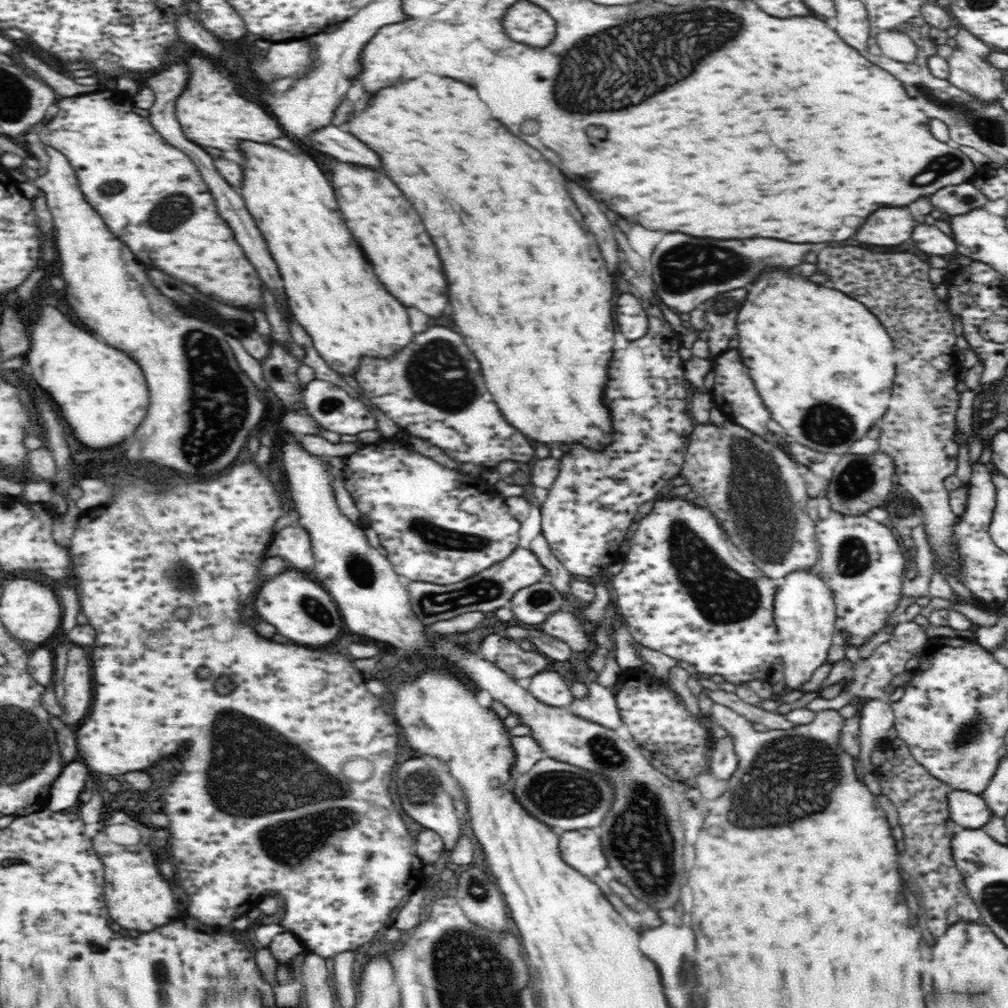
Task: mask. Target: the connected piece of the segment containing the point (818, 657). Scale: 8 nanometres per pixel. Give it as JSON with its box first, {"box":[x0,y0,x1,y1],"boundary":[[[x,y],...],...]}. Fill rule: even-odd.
{"box":[774,569,837,688],"boundary":[[[811,569],[798,570],[780,581],[774,606],[778,644],[782,648],[782,660],[786,668],[786,682],[798,688],[814,674],[814,668],[820,668],[824,664],[830,646],[837,641],[833,592],[818,573]]]}

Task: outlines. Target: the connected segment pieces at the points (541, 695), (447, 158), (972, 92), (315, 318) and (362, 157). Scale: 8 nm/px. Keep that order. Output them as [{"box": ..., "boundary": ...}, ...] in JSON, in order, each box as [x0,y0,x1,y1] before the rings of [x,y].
[{"box":[525,670,573,707],"boundary":[[[543,670],[533,674],[525,685],[536,700],[553,707],[570,706],[573,701],[572,691],[557,671]]]},{"box":[348,74,616,452],"boundary":[[[424,74],[418,80],[404,82],[396,88],[388,88],[368,104],[362,118],[350,122],[348,130],[382,156],[388,176],[392,176],[392,180],[402,188],[402,192],[414,204],[414,208],[422,216],[422,222],[432,234],[440,256],[444,256],[442,262],[446,266],[444,272],[450,282],[450,298],[452,298],[450,306],[454,308],[454,316],[456,316],[454,322],[462,330],[468,330],[468,332],[462,332],[462,336],[470,346],[470,350],[474,352],[474,356],[480,360],[486,386],[492,392],[494,400],[498,402],[508,424],[516,426],[522,434],[528,434],[528,438],[532,438],[540,446],[559,447],[561,444],[570,444],[570,446],[579,444],[594,452],[608,450],[610,444],[614,442],[614,422],[604,394],[610,380],[608,370],[614,356],[614,336],[616,336],[616,324],[612,322],[614,284],[612,284],[610,272],[606,270],[604,258],[600,258],[596,238],[588,238],[590,230],[584,222],[584,216],[580,214],[574,200],[570,198],[566,190],[566,180],[562,178],[562,174],[556,168],[552,168],[536,148],[512,136],[512,132],[504,124],[494,122],[488,106],[476,96],[476,90],[472,86],[464,82],[456,82],[452,78],[440,78],[434,74]]]},{"box":[948,30,1004,102],"boundary":[[[962,30],[960,36],[962,52],[956,52],[948,61],[948,82],[980,102],[995,102],[1004,93],[1002,69],[990,66],[980,56],[988,52],[988,46],[970,31]]]},{"box":[241,142,412,378],"boundary":[[[244,142],[244,148],[241,150],[241,154],[246,154],[248,160],[244,160],[243,168],[246,168],[246,176],[242,176],[244,180],[244,200],[246,200],[246,206],[248,210],[252,212],[252,216],[258,224],[258,228],[262,232],[268,249],[274,258],[276,264],[278,264],[278,271],[282,280],[284,280],[284,290],[286,290],[286,296],[288,296],[288,304],[296,316],[296,322],[304,326],[305,332],[310,334],[309,338],[313,342],[314,349],[318,352],[321,358],[329,365],[329,368],[342,376],[350,376],[354,378],[356,376],[356,366],[360,366],[360,358],[388,358],[388,354],[396,354],[396,350],[400,350],[400,346],[408,346],[408,342],[412,342],[412,328],[410,328],[410,318],[408,318],[408,312],[406,308],[396,300],[392,298],[392,294],[388,294],[388,290],[384,288],[384,284],[376,278],[376,274],[372,272],[372,266],[368,264],[364,252],[360,250],[358,242],[354,240],[352,232],[348,230],[346,222],[344,222],[344,216],[340,214],[340,210],[336,210],[336,194],[326,178],[326,174],[322,172],[322,168],[308,156],[290,156],[288,152],[282,152],[280,148],[276,146],[268,146],[268,144],[256,144],[256,142]]]},{"box":[308,126,380,170],"boundary":[[[328,126],[320,132],[316,132],[312,138],[308,138],[311,146],[318,146],[320,150],[336,156],[340,162],[356,162],[356,166],[372,166],[372,170],[380,170],[380,158],[368,150],[358,138],[352,138],[352,134],[342,132],[336,126]]]}]

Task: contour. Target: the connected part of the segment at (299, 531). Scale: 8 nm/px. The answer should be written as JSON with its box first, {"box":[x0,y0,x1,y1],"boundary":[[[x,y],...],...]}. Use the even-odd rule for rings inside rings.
{"box":[264,526,315,570],"boundary":[[[290,526],[284,528],[280,534],[276,534],[276,542],[268,546],[264,556],[266,558],[282,556],[290,564],[300,566],[298,570],[312,570],[315,562],[308,532],[303,528],[290,528]]]}

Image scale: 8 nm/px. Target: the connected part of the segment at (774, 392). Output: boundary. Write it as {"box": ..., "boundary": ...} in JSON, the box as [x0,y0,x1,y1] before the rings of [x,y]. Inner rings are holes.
{"box":[738,274,898,454],"boundary":[[[766,274],[762,280],[758,280],[754,286],[748,286],[750,294],[748,294],[748,300],[744,302],[742,310],[740,310],[740,316],[738,316],[738,334],[740,334],[740,344],[738,344],[738,350],[742,352],[742,360],[744,364],[748,366],[750,370],[750,376],[758,388],[758,394],[762,396],[766,408],[770,410],[772,418],[784,428],[786,434],[790,434],[796,442],[812,448],[812,450],[818,450],[822,454],[848,454],[850,446],[854,442],[858,442],[861,438],[864,438],[872,426],[879,424],[882,416],[886,410],[888,410],[888,404],[884,404],[886,400],[890,400],[892,396],[893,379],[896,377],[896,368],[898,368],[898,358],[896,358],[895,347],[891,336],[887,334],[885,326],[876,318],[875,314],[871,311],[868,312],[863,303],[856,302],[848,296],[844,296],[842,292],[838,290],[830,290],[830,288],[822,288],[822,286],[816,286],[816,284],[810,284],[808,280],[804,278],[788,278],[786,274]]]}

